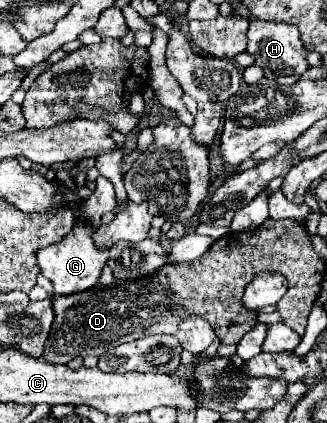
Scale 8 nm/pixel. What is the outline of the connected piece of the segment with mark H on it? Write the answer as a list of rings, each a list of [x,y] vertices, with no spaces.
[[[250,18],[250,28],[248,28],[248,48],[246,52],[254,58],[254,62],[264,70],[268,78],[274,76],[276,82],[280,84],[296,84],[300,74],[304,74],[310,66],[306,62],[306,50],[300,42],[300,32],[292,24],[284,22],[272,22],[272,20],[258,20]]]

